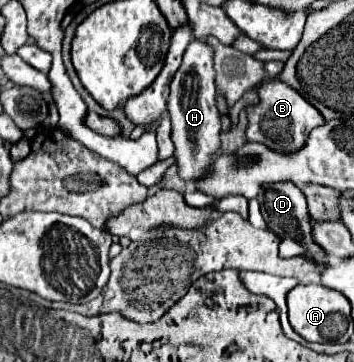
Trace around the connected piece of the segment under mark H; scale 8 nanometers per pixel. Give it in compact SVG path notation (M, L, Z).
M192 40L184 52L184 60L178 72L174 74L170 82L170 98L168 98L168 112L172 118L172 140L176 144L174 156L178 160L180 176L186 180L200 178L202 170L206 170L212 162L210 156L220 146L220 114L216 108L216 94L218 94L218 88L216 88L216 78L214 78L214 48L202 40Z

